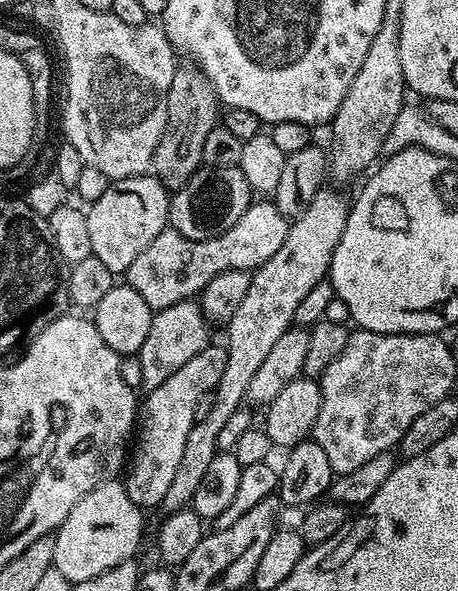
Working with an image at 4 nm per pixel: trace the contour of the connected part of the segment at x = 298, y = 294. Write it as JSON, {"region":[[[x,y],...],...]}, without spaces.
{"region":[[[322,188],[307,204],[305,211],[292,219],[287,240],[267,260],[267,264],[252,271],[251,288],[247,288],[247,296],[243,296],[239,308],[235,308],[235,316],[231,316],[227,323],[229,342],[227,341],[227,368],[223,368],[223,376],[219,376],[219,384],[213,391],[213,403],[207,416],[196,419],[187,432],[187,445],[183,448],[183,456],[179,460],[179,469],[170,486],[167,496],[163,496],[160,509],[165,514],[176,510],[186,509],[195,496],[195,488],[203,480],[211,460],[219,453],[217,441],[219,431],[227,425],[227,420],[235,416],[235,412],[242,409],[246,401],[245,393],[251,384],[255,372],[259,372],[263,360],[271,353],[271,348],[293,326],[295,307],[307,297],[307,292],[315,288],[315,284],[326,281],[329,265],[335,256],[335,248],[343,236],[343,228],[347,224],[350,199],[344,198],[337,190]]]}

